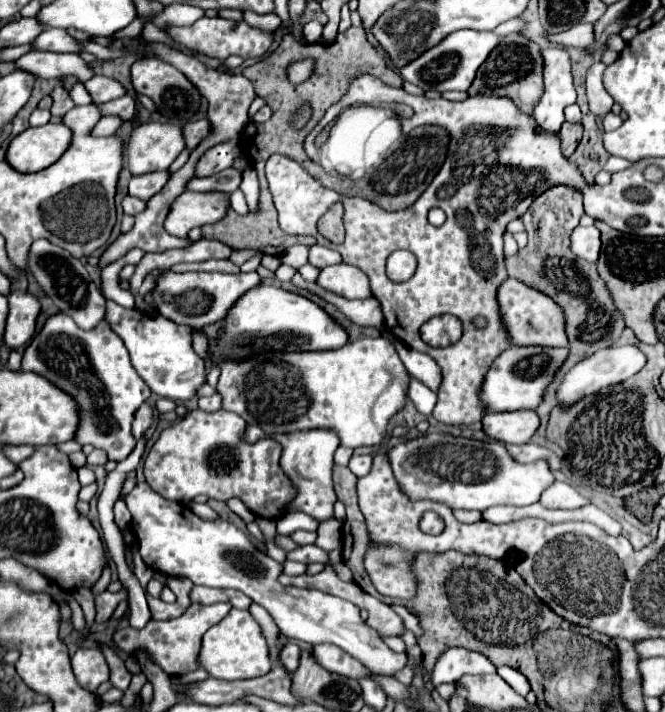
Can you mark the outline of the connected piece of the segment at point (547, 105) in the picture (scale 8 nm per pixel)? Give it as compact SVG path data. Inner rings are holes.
M545 48L543 52L545 94L535 106L535 122L541 132L559 136L565 122L563 110L575 102L575 86L571 74L571 58L563 48Z

